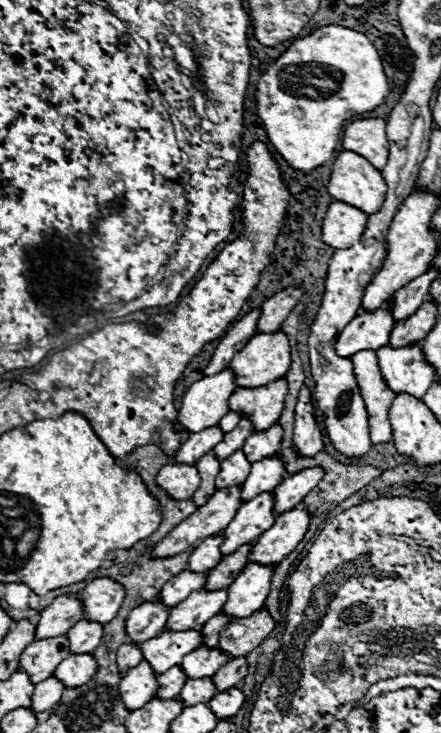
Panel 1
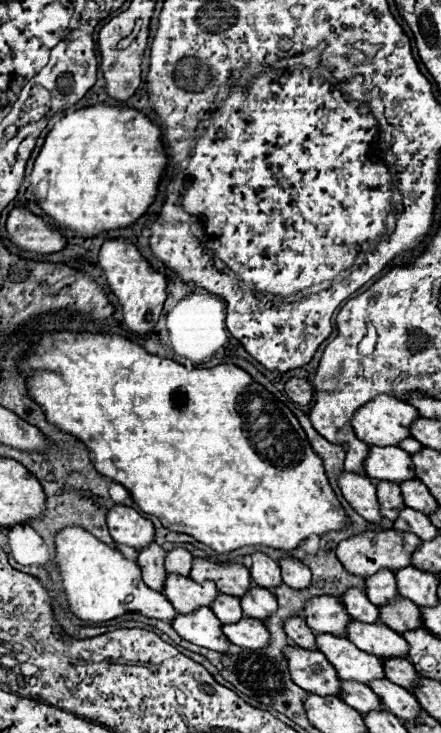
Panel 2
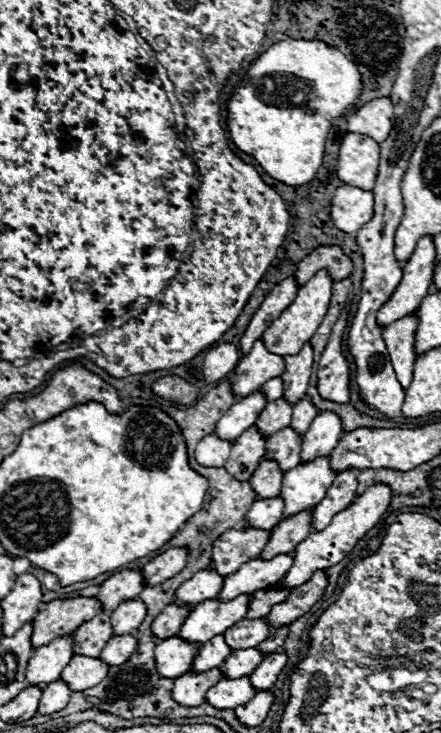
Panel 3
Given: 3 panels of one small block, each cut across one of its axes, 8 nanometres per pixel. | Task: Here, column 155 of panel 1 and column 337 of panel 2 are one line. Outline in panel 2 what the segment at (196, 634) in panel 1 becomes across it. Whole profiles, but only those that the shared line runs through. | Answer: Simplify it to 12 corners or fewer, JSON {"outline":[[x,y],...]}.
{"outline":[[316,634],[318,650],[342,680],[386,678],[384,660],[346,638]]}

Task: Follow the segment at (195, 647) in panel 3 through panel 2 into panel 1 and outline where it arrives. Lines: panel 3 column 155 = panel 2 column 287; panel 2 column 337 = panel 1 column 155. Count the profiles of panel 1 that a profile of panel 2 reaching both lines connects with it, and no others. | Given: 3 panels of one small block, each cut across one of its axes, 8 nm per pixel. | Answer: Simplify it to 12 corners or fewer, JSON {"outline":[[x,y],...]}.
{"outline":[[146,660],[130,668],[120,692],[126,708],[138,710],[158,692]]}

